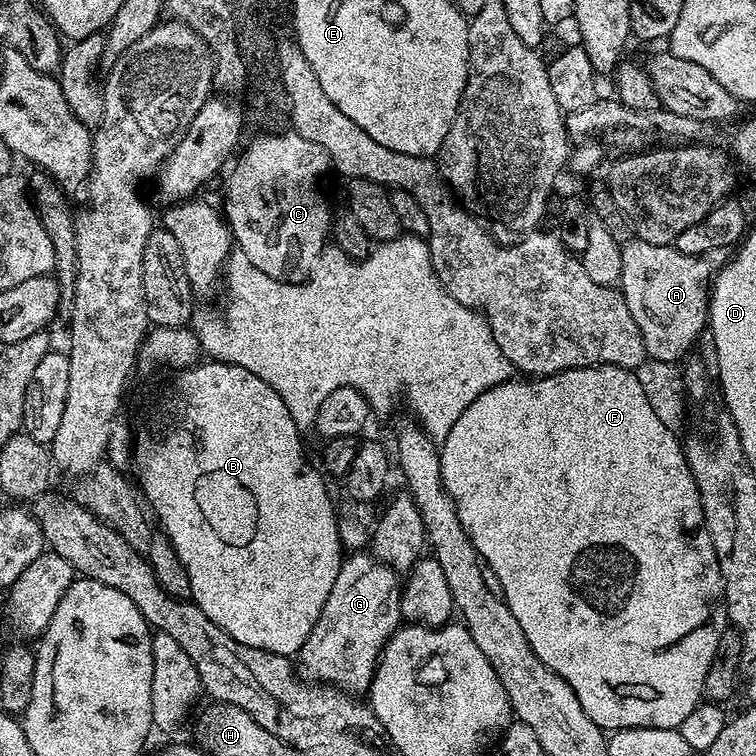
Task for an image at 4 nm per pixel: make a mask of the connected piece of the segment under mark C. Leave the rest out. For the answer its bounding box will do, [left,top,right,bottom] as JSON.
[222,130,334,278]

